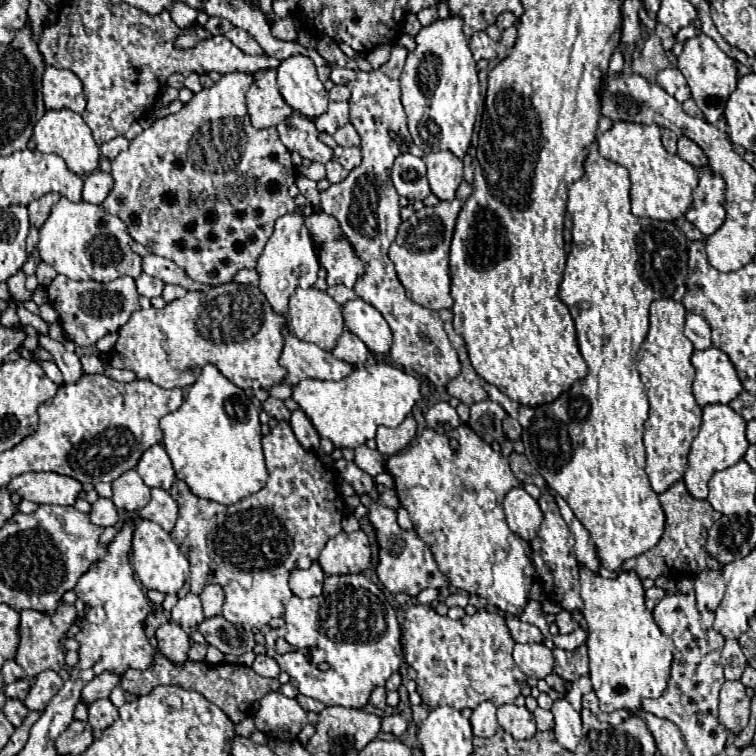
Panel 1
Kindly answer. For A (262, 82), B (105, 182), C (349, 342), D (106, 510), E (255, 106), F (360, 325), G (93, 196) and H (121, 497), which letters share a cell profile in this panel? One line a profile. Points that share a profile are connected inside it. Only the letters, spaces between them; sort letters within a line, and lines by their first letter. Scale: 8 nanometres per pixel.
A E
B G
C
D
F
H

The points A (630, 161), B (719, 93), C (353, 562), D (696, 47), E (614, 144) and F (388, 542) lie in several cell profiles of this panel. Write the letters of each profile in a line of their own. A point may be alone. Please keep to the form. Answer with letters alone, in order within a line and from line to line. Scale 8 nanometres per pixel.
A E
B D
C
F

